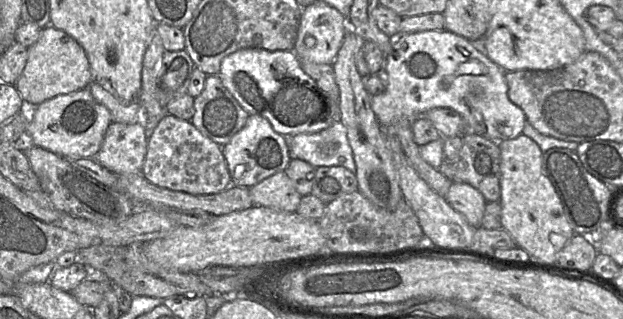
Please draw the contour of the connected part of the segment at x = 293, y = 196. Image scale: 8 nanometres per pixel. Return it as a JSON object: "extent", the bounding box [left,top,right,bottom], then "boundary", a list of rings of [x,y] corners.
{"extent":[249,171,302,212],"boundary":[[[285,171],[278,172],[249,188],[254,206],[296,212],[302,196]]]}

